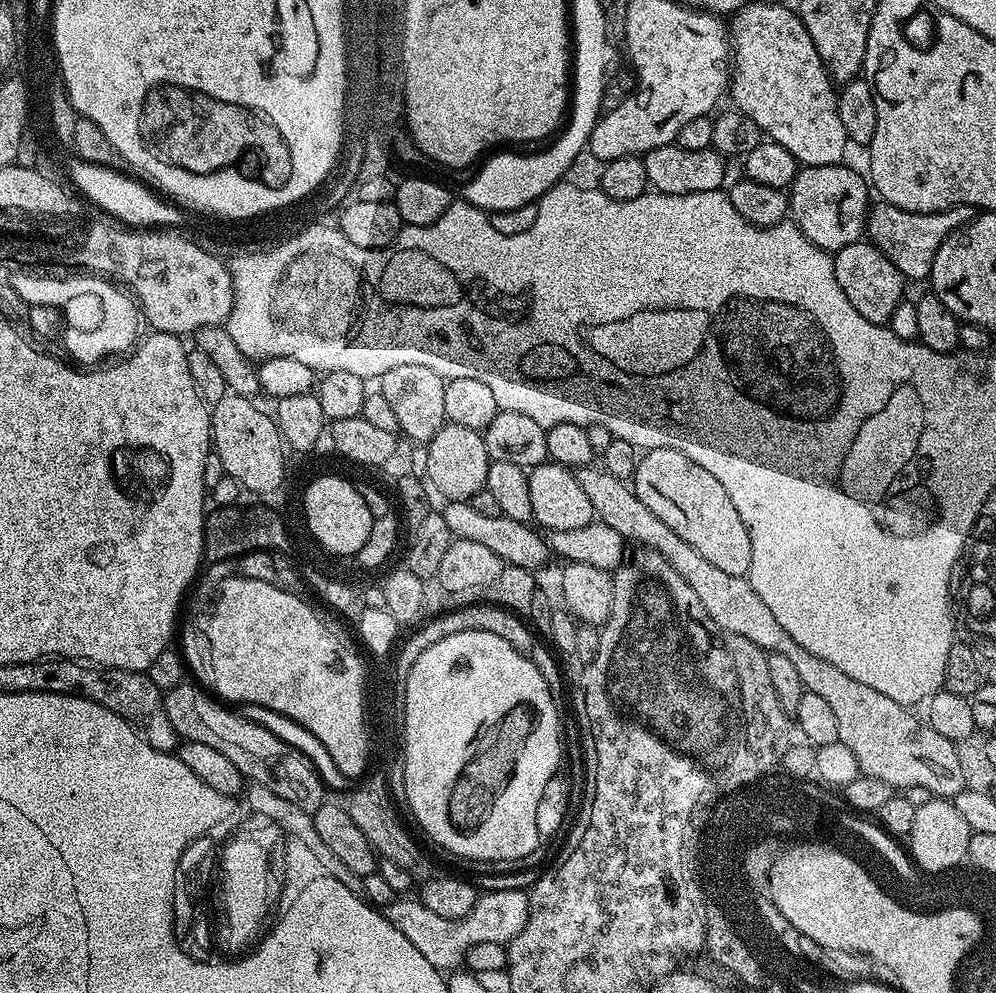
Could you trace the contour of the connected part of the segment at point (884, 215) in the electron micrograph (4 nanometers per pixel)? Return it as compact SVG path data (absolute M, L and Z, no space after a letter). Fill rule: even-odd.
M876 202L868 209L866 236L874 247L890 258L890 262L894 262L894 266L898 266L905 281L927 281L932 274L932 259L934 254L938 254L938 246L942 246L948 235L968 224L977 214L977 209L968 204L959 204L941 212L911 212L893 204Z

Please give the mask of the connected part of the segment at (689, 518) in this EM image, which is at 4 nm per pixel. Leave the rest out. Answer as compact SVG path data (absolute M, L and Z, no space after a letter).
M655 448L647 449L636 461L636 475L630 481L631 487L638 494L638 498L642 498L642 502L646 502L646 506L650 506L654 514L660 512L658 518L664 516L662 522L668 520L666 526L672 524L670 530L674 530L674 534L678 534L682 542L690 542L690 546L694 546L694 550L698 550L702 558L714 562L714 566L726 570L726 574L747 577L752 557L750 534L742 522L742 517L738 515L738 510L734 510L734 502L730 502L730 494L726 494L722 482L718 482L714 474L702 470L702 466L680 464L680 460L660 460L660 456L676 456L676 453L678 450L674 449L671 452L657 452Z

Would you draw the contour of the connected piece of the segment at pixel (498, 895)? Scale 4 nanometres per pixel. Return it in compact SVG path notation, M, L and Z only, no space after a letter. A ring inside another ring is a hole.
M523 889L502 890L481 893L475 902L475 906L460 919L443 918L440 914L435 914L428 906L422 903L418 898L405 897L398 898L393 903L388 904L383 909L383 914L396 930L402 931L407 939L422 954L422 958L430 965L434 966L441 972L450 972L463 965L465 955L468 953L470 946L476 946L483 942L498 942L507 945L514 937L526 926L529 918L529 895Z

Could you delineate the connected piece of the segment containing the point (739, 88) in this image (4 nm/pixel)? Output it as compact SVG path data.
M745 3L739 12L735 13L730 20L730 48L734 53L734 63L730 68L730 96L732 92L732 100L735 107L742 114L746 114L750 118L754 118L754 122L758 122L761 133L767 139L778 142L778 146L786 146L786 150L790 150L790 154L794 154L797 165L800 166L830 166L831 164L841 163L845 159L844 151L850 148L850 141L846 134L846 126L842 126L842 118L838 118L838 102L836 101L838 92L834 87L834 81L824 69L824 60L818 54L818 50L814 46L814 42L810 38L810 34L806 30L806 26L800 21L799 15L795 11L792 12L788 8L783 8L780 4L752 4Z

